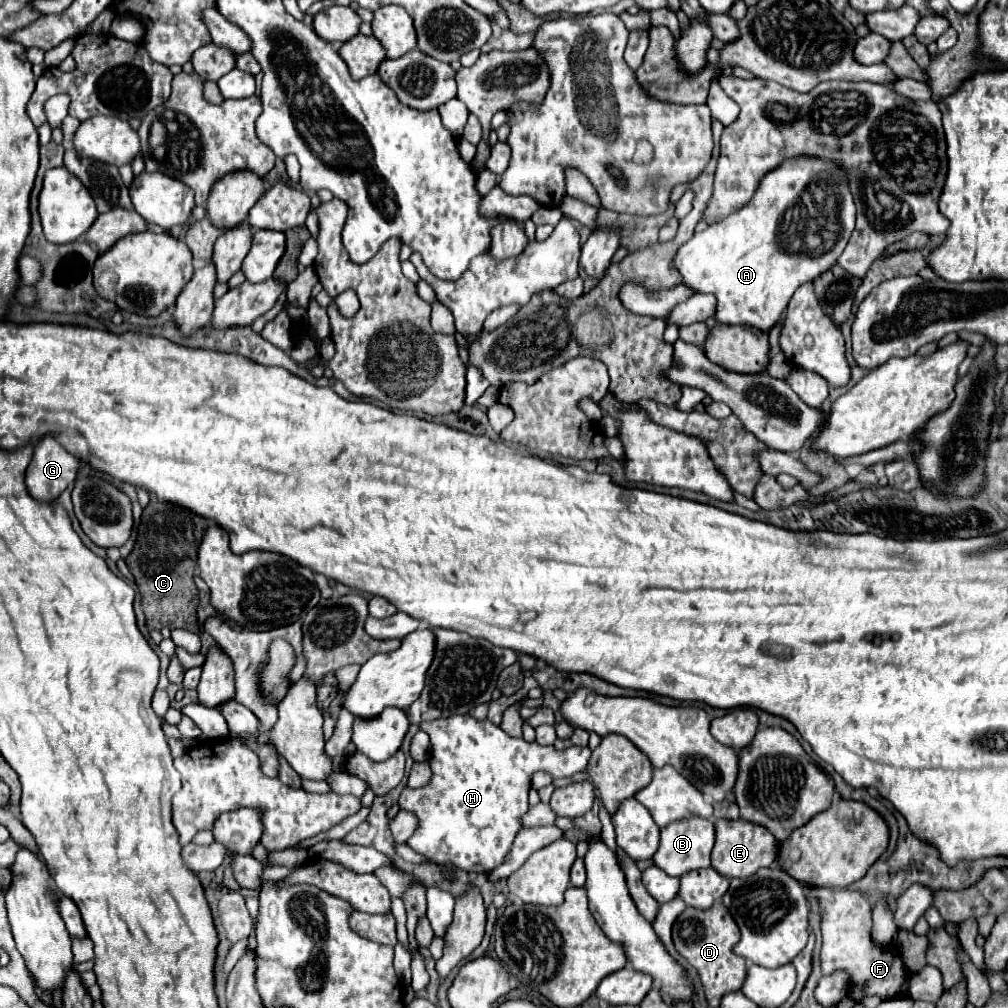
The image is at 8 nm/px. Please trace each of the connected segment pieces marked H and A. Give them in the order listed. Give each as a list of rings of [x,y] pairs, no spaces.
[[[456,714],[448,719],[434,719],[420,723],[420,729],[430,735],[432,741],[432,781],[422,789],[404,789],[400,795],[400,809],[412,811],[420,827],[410,837],[408,847],[426,855],[432,863],[444,865],[452,863],[462,871],[488,873],[488,869],[504,861],[508,847],[512,845],[520,825],[520,815],[528,811],[528,789],[532,775],[536,771],[546,771],[552,777],[570,777],[578,771],[584,771],[590,759],[588,747],[570,747],[566,751],[556,751],[554,747],[540,747],[538,743],[526,743],[524,739],[510,737],[492,721],[474,719],[469,714]]]
[[[794,157],[792,161],[784,161],[780,169],[766,173],[748,205],[724,221],[708,225],[702,233],[694,233],[694,237],[676,251],[672,267],[682,275],[682,283],[694,293],[712,293],[716,297],[714,319],[718,323],[748,325],[768,333],[768,329],[782,321],[794,291],[802,283],[814,281],[838,261],[854,231],[854,219],[856,207],[844,171],[820,159]]]

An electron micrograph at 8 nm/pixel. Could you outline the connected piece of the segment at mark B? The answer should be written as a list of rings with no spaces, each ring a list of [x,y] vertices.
[[[690,817],[690,819],[674,821],[666,829],[662,829],[660,847],[654,855],[654,865],[666,871],[670,877],[680,877],[694,869],[706,869],[710,867],[712,845],[714,845],[714,823],[710,819]]]

